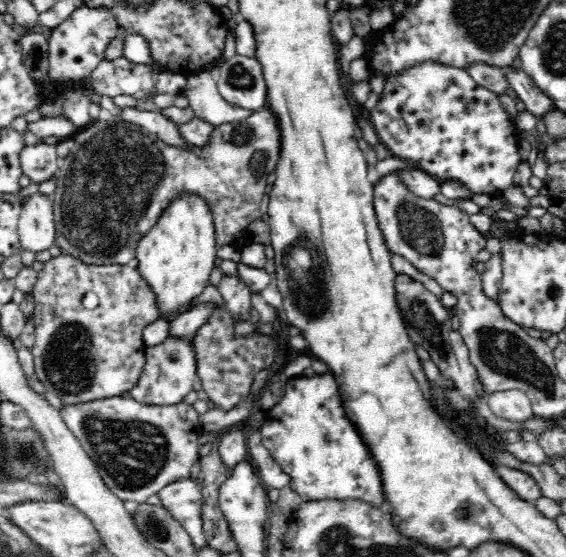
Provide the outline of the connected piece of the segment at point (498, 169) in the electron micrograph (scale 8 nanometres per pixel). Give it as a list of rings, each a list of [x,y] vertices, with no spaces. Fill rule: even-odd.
[[[429,61],[425,63],[419,63],[407,71],[403,71],[405,75],[399,77],[399,79],[391,79],[387,81],[385,85],[385,95],[381,97],[381,103],[377,105],[377,109],[373,111],[373,125],[376,129],[379,129],[379,137],[381,141],[385,141],[389,145],[389,149],[403,157],[403,159],[411,159],[417,163],[418,167],[427,172],[429,175],[434,176],[436,179],[439,179],[441,182],[448,182],[453,180],[454,182],[462,183],[469,187],[471,193],[493,193],[493,191],[503,191],[508,187],[515,185],[513,177],[517,173],[517,167],[522,163],[521,155],[519,154],[519,130],[517,129],[515,123],[509,118],[509,114],[505,112],[505,109],[501,106],[501,101],[499,96],[485,87],[481,87],[468,73],[467,70],[460,69],[455,66],[445,65],[436,61]]]

